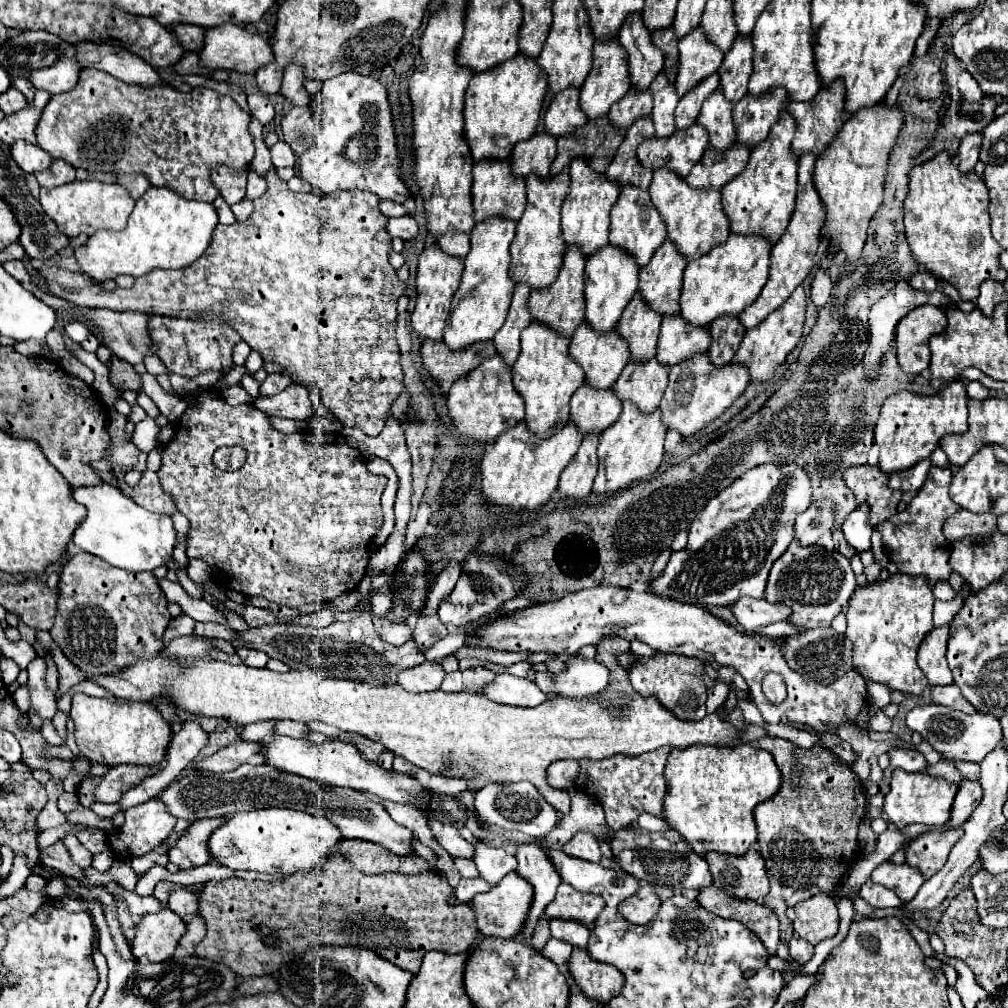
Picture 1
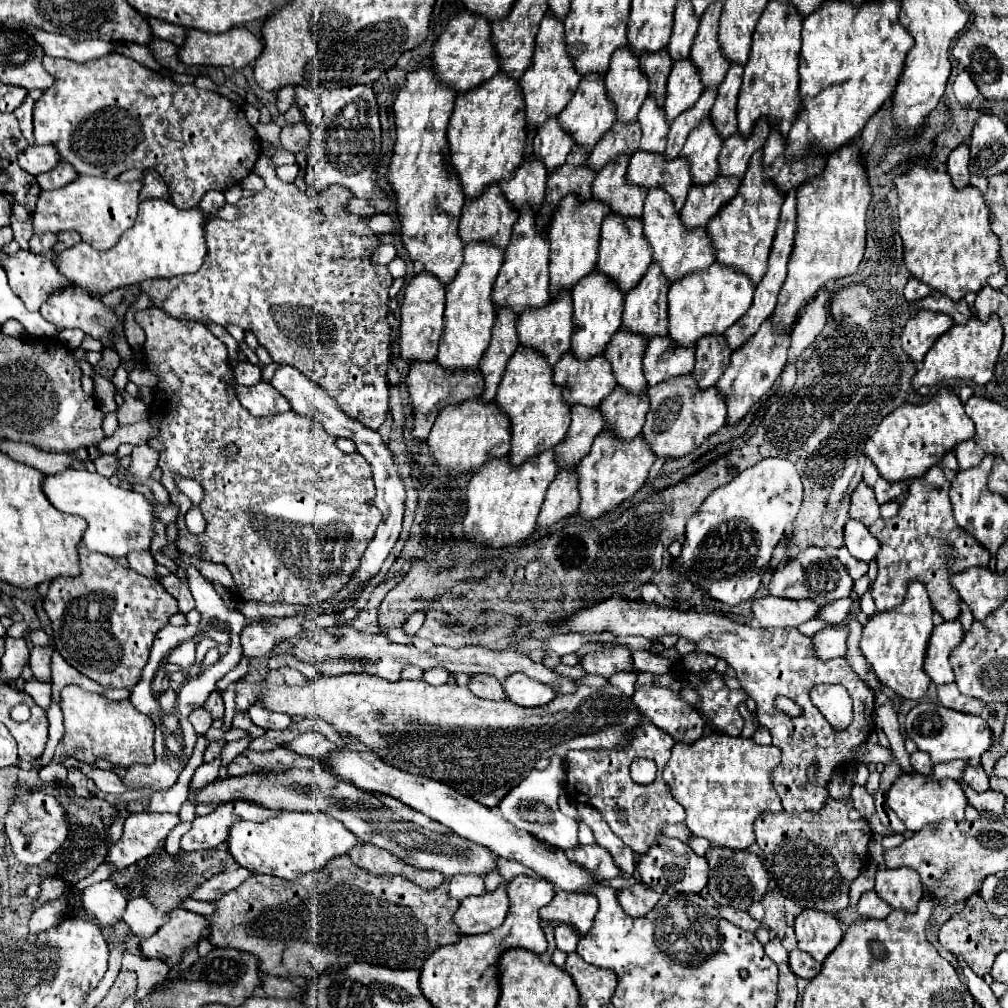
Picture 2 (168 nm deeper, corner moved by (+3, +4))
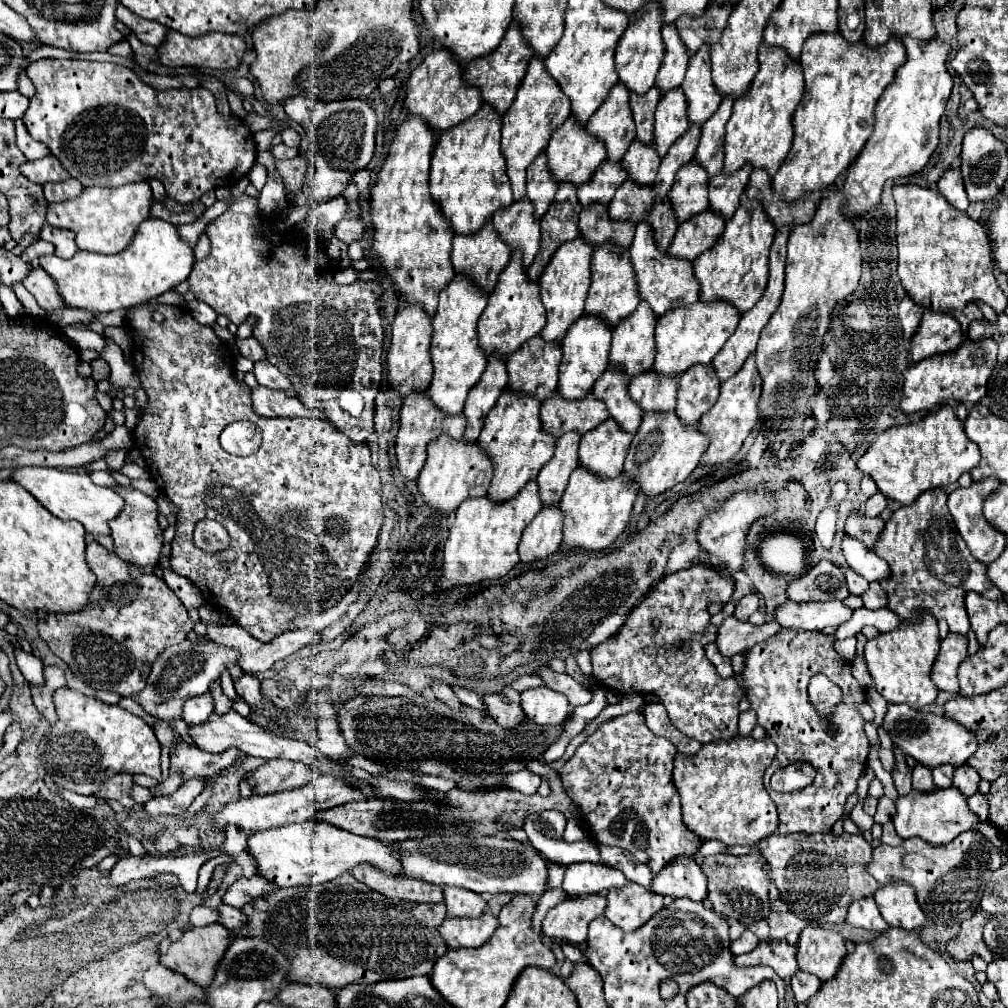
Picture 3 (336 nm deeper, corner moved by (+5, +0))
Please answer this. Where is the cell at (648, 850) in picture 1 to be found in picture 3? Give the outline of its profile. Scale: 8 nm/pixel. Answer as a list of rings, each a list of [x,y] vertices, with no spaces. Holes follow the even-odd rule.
[[[674,859],[666,871],[654,875],[652,891],[672,899],[688,897],[692,901],[704,901],[708,895],[706,877],[696,859]]]

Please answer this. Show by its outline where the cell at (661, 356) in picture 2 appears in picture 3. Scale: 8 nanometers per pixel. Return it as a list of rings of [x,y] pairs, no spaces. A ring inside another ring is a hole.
[[[654,371],[638,375],[628,385],[632,401],[644,413],[668,413],[674,411],[674,395],[678,391],[678,379],[654,379]]]

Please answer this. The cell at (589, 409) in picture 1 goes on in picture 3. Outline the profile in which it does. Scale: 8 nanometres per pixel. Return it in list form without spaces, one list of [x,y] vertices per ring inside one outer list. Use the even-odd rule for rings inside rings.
[[[562,435],[556,439],[552,459],[538,473],[538,491],[542,507],[558,505],[568,485],[570,473],[578,467],[578,443],[580,435]]]

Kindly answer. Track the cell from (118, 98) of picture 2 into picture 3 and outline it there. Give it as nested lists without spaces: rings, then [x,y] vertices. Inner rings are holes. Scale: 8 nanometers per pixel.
[[[40,59],[40,61],[32,63],[26,69],[26,75],[30,77],[30,81],[32,81],[34,89],[36,89],[34,97],[30,99],[30,107],[26,109],[26,113],[22,117],[28,133],[36,141],[42,141],[44,145],[48,145],[52,155],[60,159],[62,167],[66,167],[66,171],[70,171],[70,175],[74,179],[78,179],[84,187],[90,187],[90,185],[96,185],[96,187],[120,187],[120,185],[126,185],[126,183],[134,183],[134,181],[158,179],[166,187],[166,193],[168,193],[170,199],[174,199],[178,203],[190,203],[194,199],[200,199],[210,189],[234,187],[244,175],[248,175],[250,167],[256,163],[256,143],[254,143],[254,139],[250,135],[250,129],[236,115],[228,115],[228,117],[220,115],[216,111],[214,95],[204,87],[156,91],[156,89],[148,87],[146,83],[142,83],[134,75],[134,71],[128,69],[128,67],[114,65],[114,63],[98,63],[98,61],[74,61],[74,59]]]

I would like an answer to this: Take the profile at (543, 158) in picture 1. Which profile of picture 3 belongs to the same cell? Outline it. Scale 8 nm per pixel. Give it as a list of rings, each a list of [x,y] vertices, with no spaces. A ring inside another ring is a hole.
[[[522,199],[506,207],[506,211],[498,211],[492,223],[510,251],[522,253],[522,265],[524,269],[528,269],[540,249],[540,223],[538,219],[534,219],[530,201]]]

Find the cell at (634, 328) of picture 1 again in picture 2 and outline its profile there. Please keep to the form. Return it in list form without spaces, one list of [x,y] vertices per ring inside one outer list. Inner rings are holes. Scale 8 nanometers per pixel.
[[[618,329],[606,347],[606,359],[612,363],[616,383],[632,393],[644,391],[646,379],[642,369],[642,357],[646,351],[648,339],[640,333]]]

